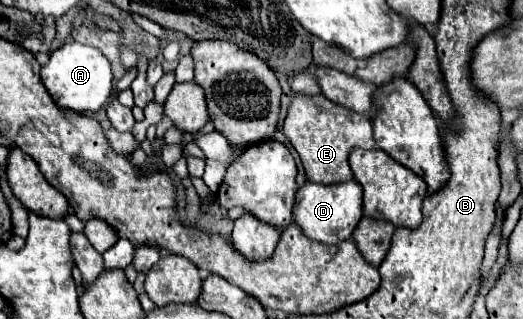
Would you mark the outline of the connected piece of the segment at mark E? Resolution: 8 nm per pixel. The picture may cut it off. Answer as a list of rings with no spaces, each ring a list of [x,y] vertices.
[[[302,92],[292,94],[288,116],[284,120],[284,134],[300,154],[308,182],[318,184],[340,184],[344,180],[350,180],[352,178],[352,170],[348,166],[350,150],[376,148],[370,118],[340,106],[322,94],[318,96],[308,96]]]

